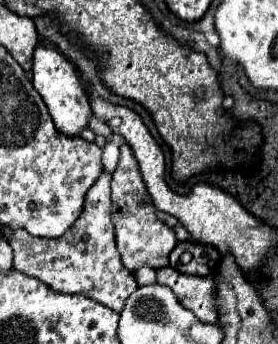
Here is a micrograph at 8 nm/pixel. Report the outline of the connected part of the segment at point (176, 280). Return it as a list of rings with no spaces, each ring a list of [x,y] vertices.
[[[167,266],[157,270],[157,284],[169,286],[175,292],[175,296],[179,296],[179,302],[183,304],[183,308],[199,316],[201,322],[217,324],[213,282],[209,278],[183,276],[181,272],[175,272],[173,268]]]

